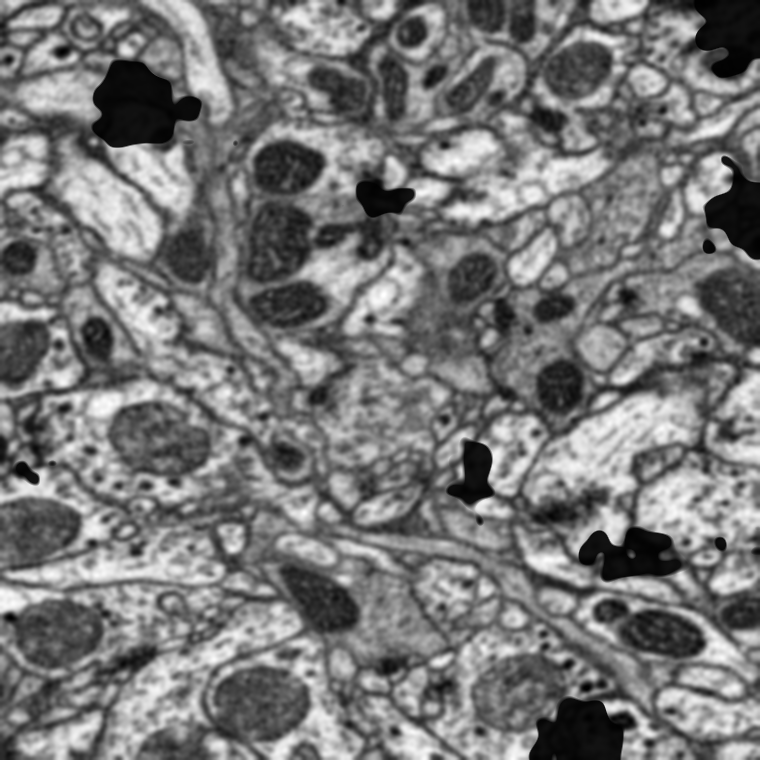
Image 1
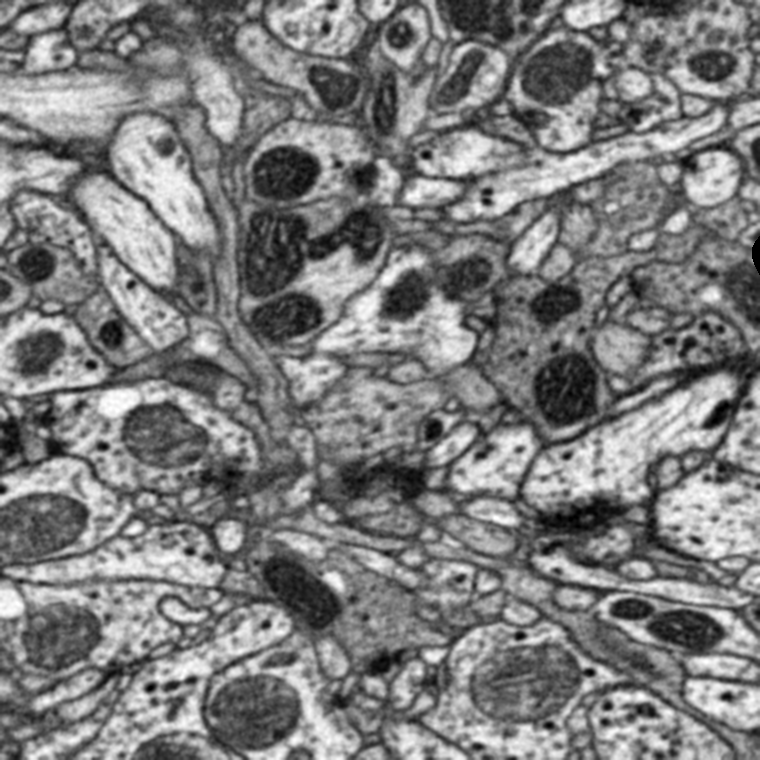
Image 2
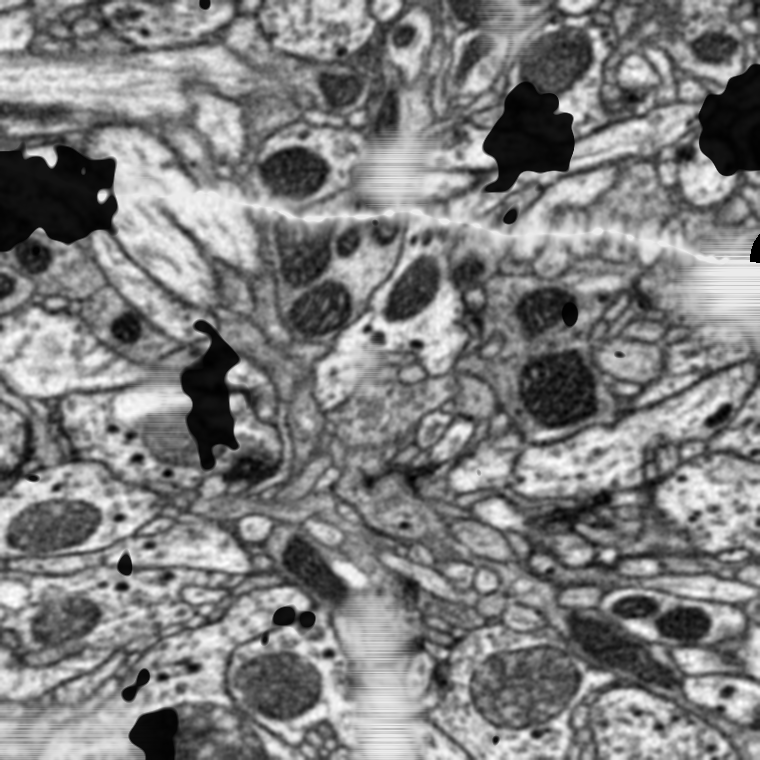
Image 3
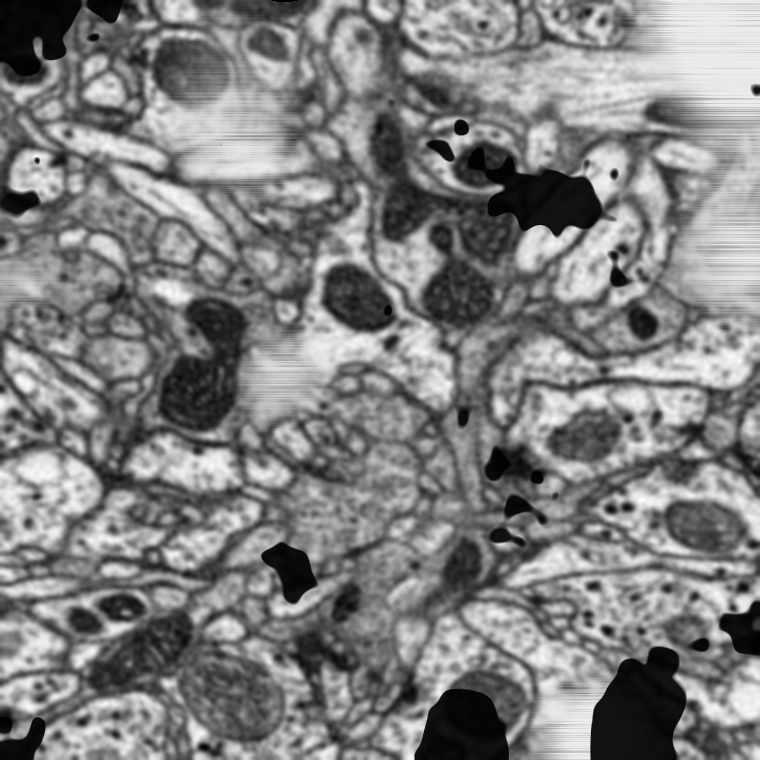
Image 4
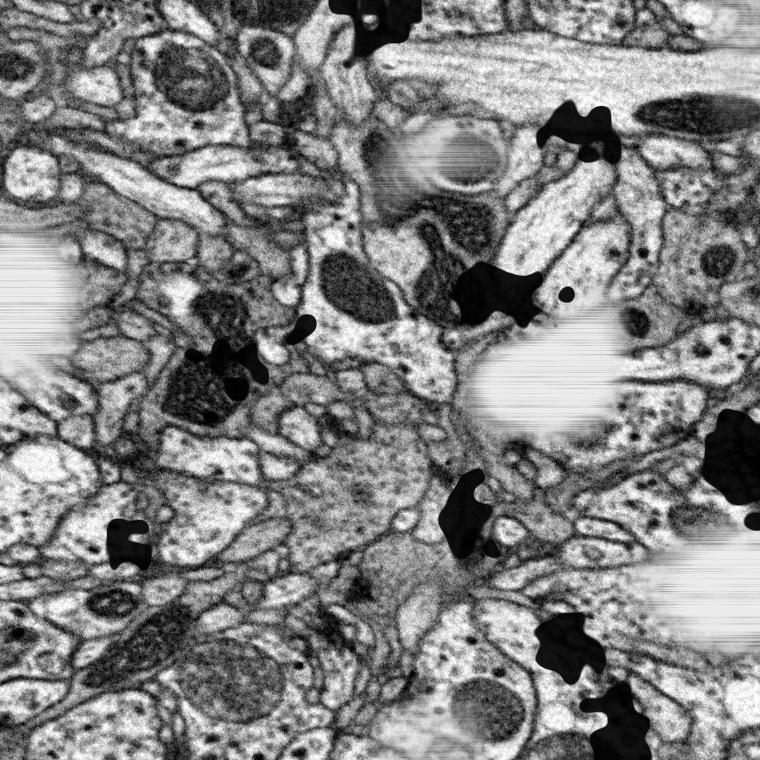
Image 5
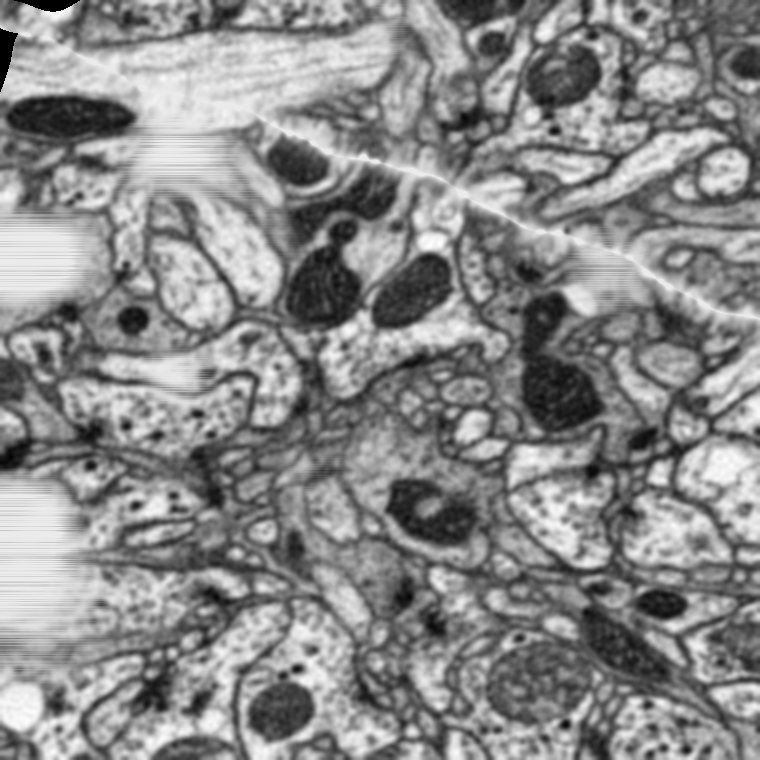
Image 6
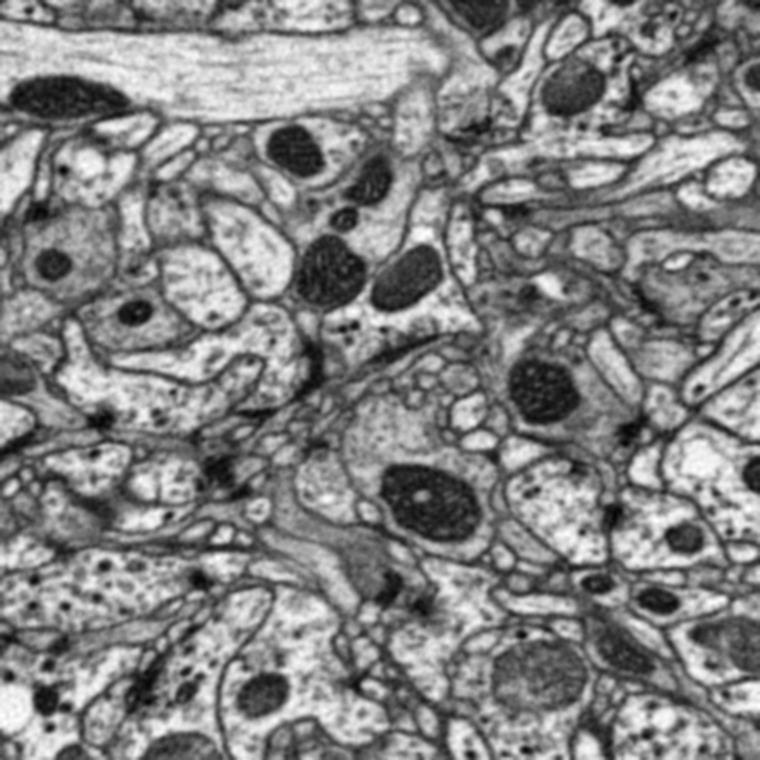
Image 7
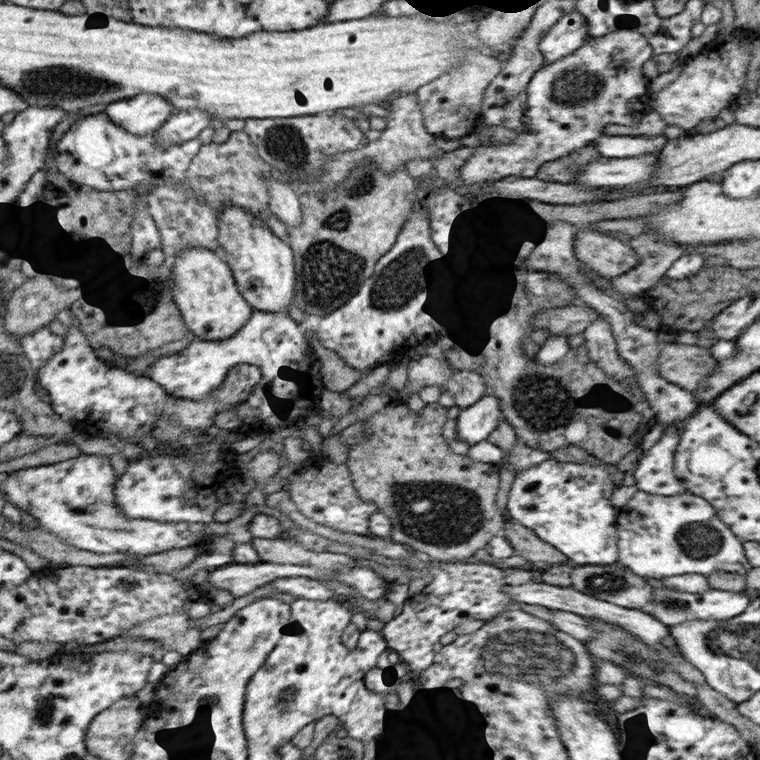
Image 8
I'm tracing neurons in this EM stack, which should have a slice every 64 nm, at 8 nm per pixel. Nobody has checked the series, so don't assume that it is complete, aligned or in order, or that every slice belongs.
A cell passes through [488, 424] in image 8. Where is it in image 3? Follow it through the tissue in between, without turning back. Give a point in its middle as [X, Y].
[460, 431]

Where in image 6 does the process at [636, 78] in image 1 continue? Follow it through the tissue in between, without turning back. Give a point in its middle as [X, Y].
[670, 84]

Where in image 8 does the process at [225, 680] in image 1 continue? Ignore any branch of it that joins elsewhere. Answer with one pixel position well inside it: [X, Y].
[309, 676]

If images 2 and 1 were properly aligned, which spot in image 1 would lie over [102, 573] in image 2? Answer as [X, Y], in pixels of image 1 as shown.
[101, 574]

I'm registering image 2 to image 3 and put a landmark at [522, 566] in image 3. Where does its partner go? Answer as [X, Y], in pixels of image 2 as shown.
[529, 564]

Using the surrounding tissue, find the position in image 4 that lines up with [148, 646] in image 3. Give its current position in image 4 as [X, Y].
[611, 664]

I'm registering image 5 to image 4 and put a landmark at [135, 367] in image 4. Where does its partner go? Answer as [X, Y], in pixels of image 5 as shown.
[138, 365]

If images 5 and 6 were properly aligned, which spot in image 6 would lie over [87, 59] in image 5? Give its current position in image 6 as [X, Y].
[665, 56]

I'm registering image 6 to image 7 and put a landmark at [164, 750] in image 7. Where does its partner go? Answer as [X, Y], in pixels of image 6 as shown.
[180, 756]

